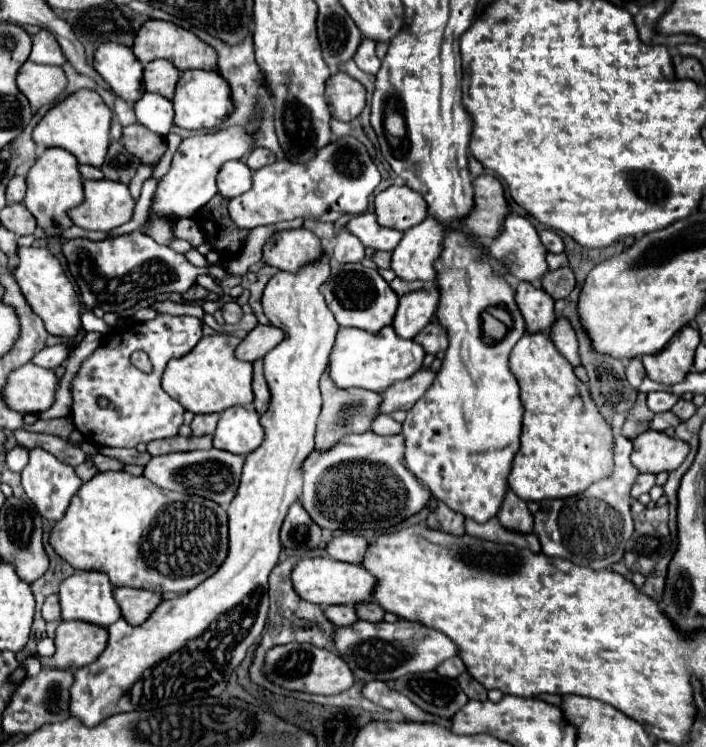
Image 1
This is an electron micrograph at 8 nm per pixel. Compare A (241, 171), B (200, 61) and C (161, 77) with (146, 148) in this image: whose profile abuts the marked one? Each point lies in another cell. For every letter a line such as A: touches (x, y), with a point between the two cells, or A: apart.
A: apart
B: apart
C: apart

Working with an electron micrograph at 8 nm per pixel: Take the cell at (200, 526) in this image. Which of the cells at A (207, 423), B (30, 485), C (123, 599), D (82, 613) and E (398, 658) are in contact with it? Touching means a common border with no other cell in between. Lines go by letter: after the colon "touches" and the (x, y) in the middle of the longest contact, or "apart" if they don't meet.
A: apart
B: touches (68, 504)
C: touches (139, 587)
D: touches (98, 570)
E: apart

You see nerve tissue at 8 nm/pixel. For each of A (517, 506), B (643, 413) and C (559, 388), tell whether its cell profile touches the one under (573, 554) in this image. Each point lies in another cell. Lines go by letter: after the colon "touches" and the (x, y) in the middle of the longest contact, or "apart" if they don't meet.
A: touches (531, 523)
B: touches (625, 435)
C: touches (593, 482)

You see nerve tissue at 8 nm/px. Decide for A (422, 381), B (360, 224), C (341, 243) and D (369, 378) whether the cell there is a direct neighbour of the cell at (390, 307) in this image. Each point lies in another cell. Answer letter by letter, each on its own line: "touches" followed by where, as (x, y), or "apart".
A: apart
B: apart
C: touches (345, 263)
D: touches (364, 329)

